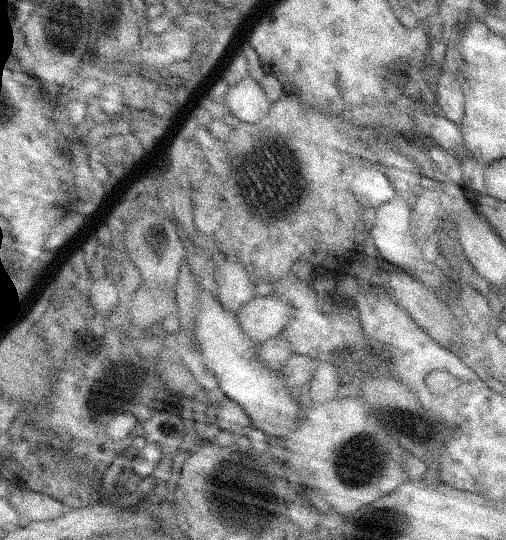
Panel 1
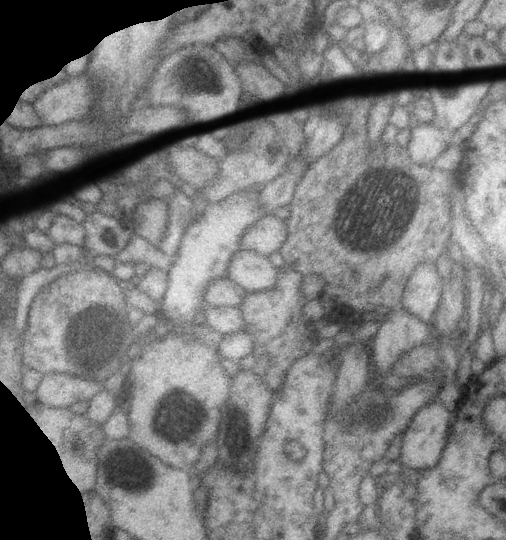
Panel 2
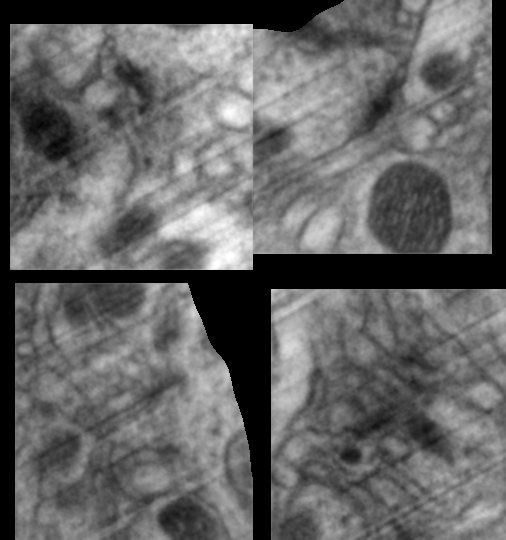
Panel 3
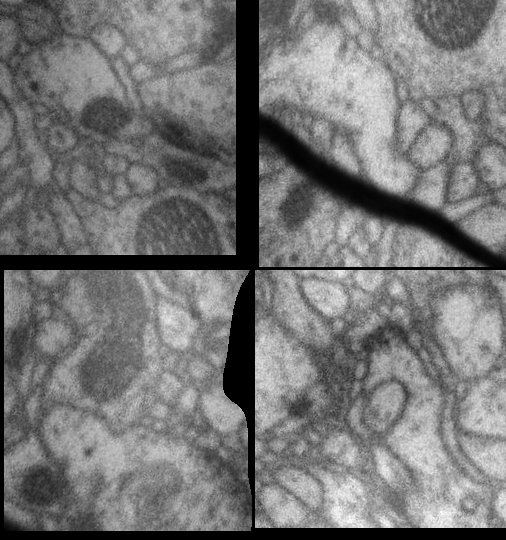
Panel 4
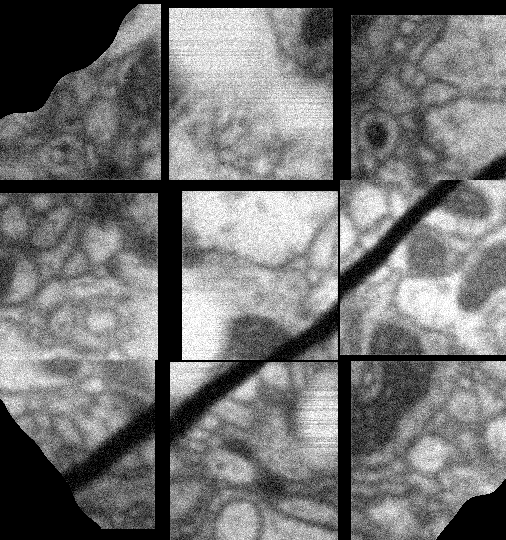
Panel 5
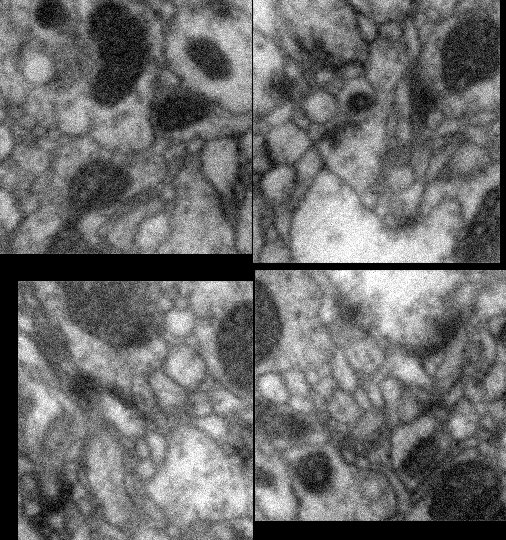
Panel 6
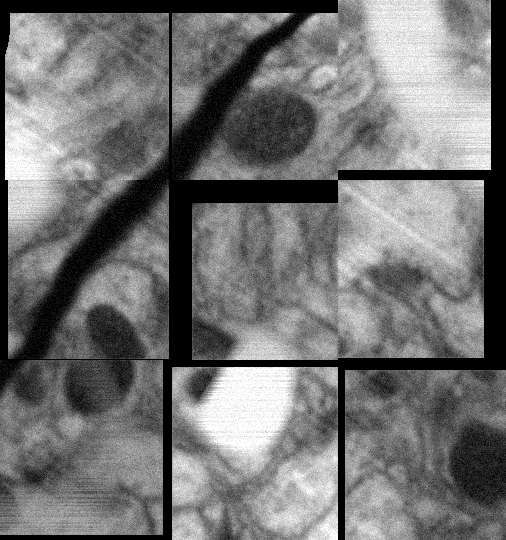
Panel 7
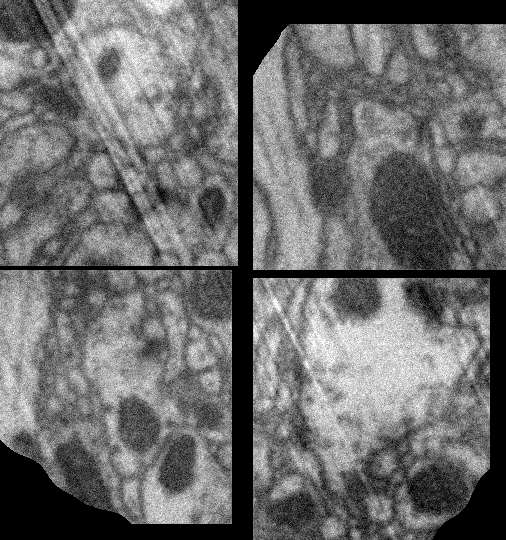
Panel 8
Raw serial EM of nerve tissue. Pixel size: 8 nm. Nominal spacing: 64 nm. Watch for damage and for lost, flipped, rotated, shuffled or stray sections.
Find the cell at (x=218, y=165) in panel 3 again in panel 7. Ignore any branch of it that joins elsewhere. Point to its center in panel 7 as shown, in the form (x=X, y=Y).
(x=292, y=323)

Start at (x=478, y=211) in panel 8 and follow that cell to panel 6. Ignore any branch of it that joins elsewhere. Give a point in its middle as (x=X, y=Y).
(x=153, y=232)

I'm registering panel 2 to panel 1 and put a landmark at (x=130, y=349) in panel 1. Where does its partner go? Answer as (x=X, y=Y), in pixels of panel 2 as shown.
(x=157, y=172)

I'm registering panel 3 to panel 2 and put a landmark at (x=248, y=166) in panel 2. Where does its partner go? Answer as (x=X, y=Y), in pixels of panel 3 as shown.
(x=316, y=302)

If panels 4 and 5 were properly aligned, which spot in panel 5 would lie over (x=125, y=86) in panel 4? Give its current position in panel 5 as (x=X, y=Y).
(x=61, y=392)

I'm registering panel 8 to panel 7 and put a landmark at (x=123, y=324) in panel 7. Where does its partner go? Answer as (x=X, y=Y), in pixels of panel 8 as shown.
(x=20, y=37)

